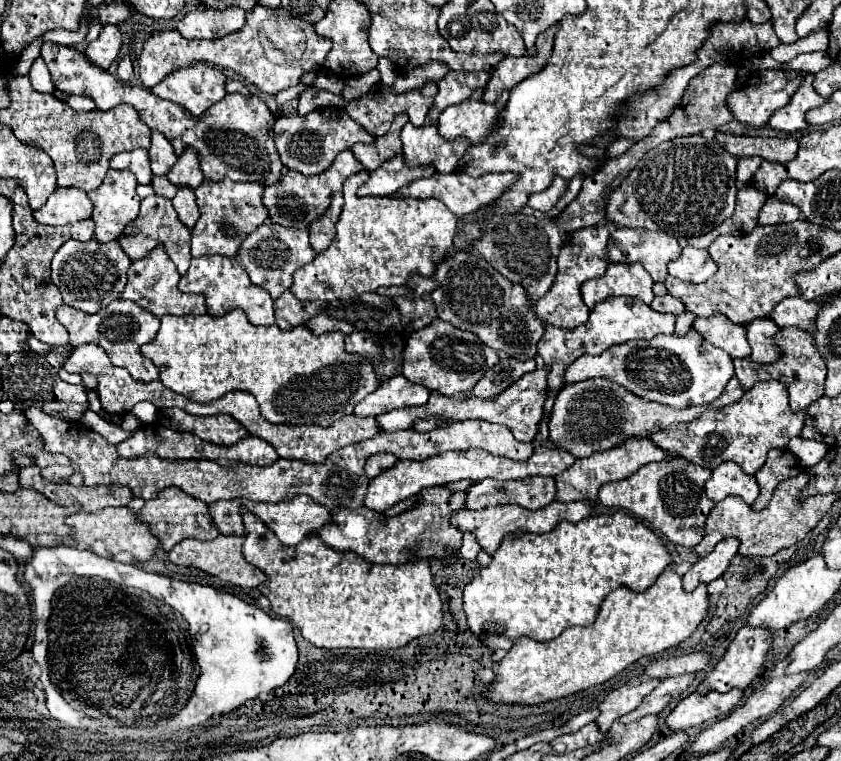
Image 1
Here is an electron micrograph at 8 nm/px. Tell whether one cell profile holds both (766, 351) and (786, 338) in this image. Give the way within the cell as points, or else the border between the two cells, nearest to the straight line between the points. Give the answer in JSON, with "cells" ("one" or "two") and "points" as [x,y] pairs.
{"cells":"two","points":[[750,356],[756,364],[771,364],[773,361],[778,360],[780,353],[778,346],[775,345],[774,336],[775,333],[780,331],[780,328]]}

